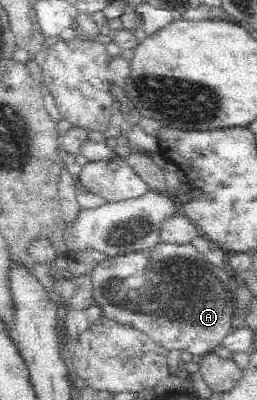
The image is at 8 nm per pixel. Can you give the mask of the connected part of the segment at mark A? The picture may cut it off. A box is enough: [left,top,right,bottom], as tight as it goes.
[90,242,234,356]

